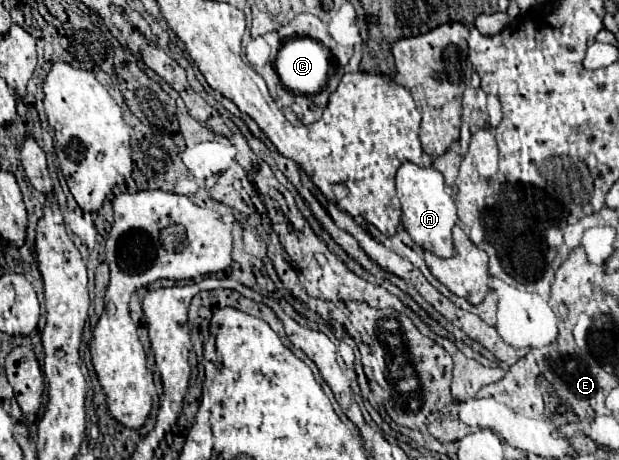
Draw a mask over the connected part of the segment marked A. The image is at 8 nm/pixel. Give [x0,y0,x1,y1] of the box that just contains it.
[396,161,458,257]

